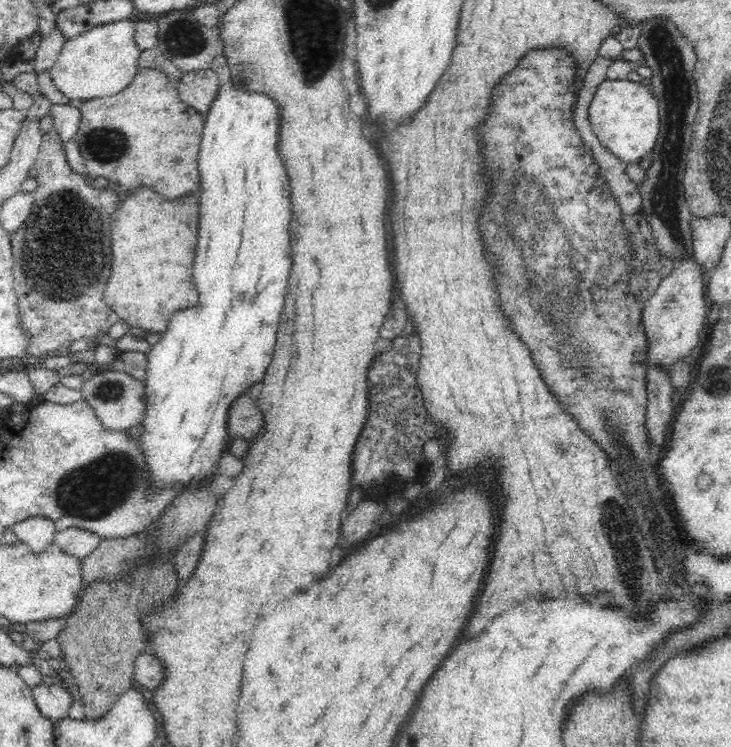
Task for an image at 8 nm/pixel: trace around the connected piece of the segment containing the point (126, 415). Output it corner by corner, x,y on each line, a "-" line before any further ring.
95,370
81,386
81,399
94,410
97,420
106,431
127,431
138,425
145,414
145,386
130,374
114,370

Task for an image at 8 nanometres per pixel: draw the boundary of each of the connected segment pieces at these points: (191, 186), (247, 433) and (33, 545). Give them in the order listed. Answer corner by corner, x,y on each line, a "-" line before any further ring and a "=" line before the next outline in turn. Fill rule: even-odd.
139,69
134,80
118,94
84,101
80,108
76,142
85,163
86,177
102,176
124,188
148,186
165,199
199,193
198,146
205,117
180,100
179,90
158,69
=
244,394
232,403
228,416
227,431
231,440
245,440
252,444
265,427
264,414
258,402
=
28,518
13,528
17,540
28,545
34,555
40,554
55,536
55,525
46,518

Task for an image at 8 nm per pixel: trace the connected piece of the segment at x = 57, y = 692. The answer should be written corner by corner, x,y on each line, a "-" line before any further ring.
57,683
51,687
41,684
31,691
38,711
46,719
56,722
56,720
67,716
72,697
64,687

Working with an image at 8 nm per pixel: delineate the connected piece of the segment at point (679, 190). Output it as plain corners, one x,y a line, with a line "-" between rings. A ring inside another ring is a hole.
656,16
646,20
640,28
638,50
641,52
641,63
652,71
646,84
658,101
660,128
656,142
649,150
651,162
644,170
644,181
638,185
642,197
639,212
648,221
652,243
661,257
666,257
675,265
685,257
693,256
693,214
688,206
683,176
686,171
687,154
692,144
692,125
698,112
699,100
696,81
693,77
696,53
684,33
665,16

